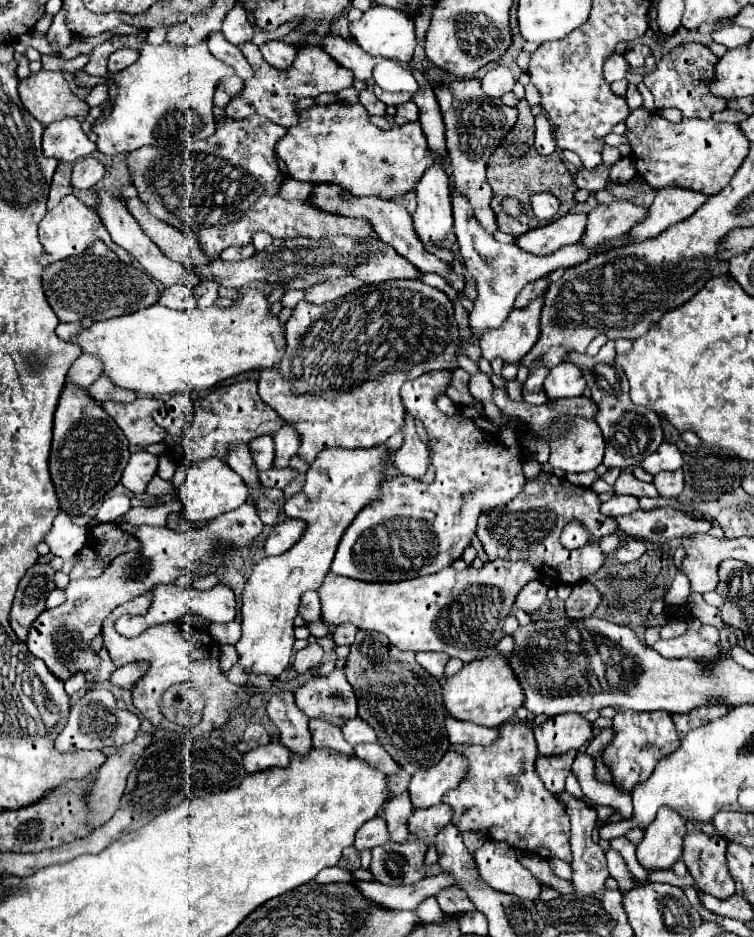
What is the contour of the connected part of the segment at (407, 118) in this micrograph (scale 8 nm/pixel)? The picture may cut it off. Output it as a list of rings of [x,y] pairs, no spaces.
[[[413,100],[397,106],[397,114],[395,114],[395,122],[397,124],[407,124],[407,122],[415,122],[419,118],[419,108],[415,106]]]

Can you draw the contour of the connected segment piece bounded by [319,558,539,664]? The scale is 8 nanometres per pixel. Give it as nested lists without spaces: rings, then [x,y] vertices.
[[[503,558],[485,562],[481,568],[467,566],[465,570],[455,570],[449,566],[429,576],[393,584],[361,582],[329,572],[319,588],[321,618],[327,626],[351,622],[361,630],[381,632],[399,650],[439,650],[467,664],[495,652],[497,642],[503,638],[503,622],[519,590],[533,578],[539,578],[539,572],[531,564]]]

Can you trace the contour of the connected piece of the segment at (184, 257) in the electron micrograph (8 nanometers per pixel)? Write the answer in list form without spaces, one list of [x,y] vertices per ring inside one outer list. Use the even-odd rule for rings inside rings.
[[[121,198],[129,210],[129,214],[139,222],[141,230],[161,248],[161,252],[165,256],[169,256],[169,260],[187,264],[187,266],[199,266],[199,264],[207,264],[209,258],[201,252],[195,236],[187,236],[175,228],[171,228],[169,224],[161,222],[159,218],[151,216],[145,208],[145,204],[137,198]]]

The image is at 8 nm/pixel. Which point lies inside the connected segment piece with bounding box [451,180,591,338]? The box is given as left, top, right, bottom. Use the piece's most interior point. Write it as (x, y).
(501, 270)

